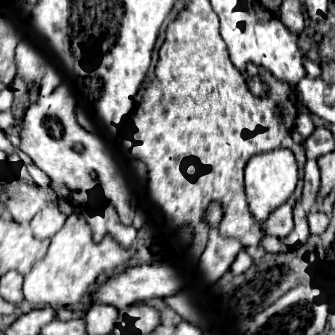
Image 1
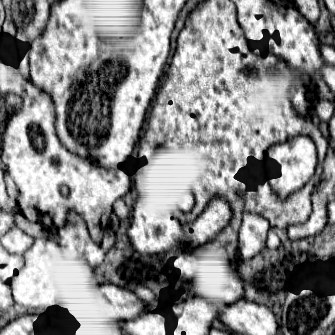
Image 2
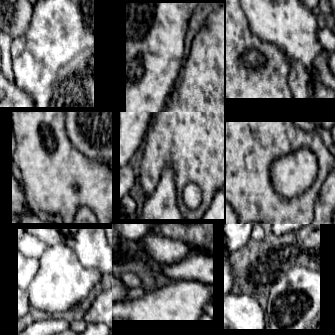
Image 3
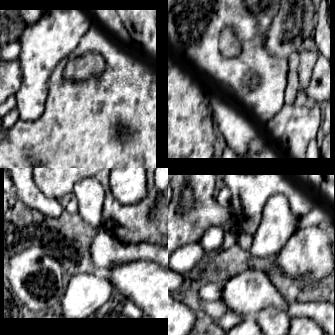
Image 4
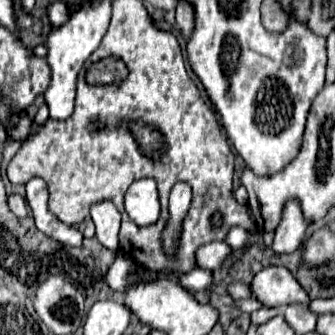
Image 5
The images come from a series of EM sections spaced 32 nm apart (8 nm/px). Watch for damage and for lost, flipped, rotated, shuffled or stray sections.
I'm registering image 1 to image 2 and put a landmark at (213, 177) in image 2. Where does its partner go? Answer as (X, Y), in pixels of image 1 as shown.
(190, 192)

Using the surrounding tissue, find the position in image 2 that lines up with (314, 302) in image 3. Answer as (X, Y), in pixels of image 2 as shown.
(329, 309)

